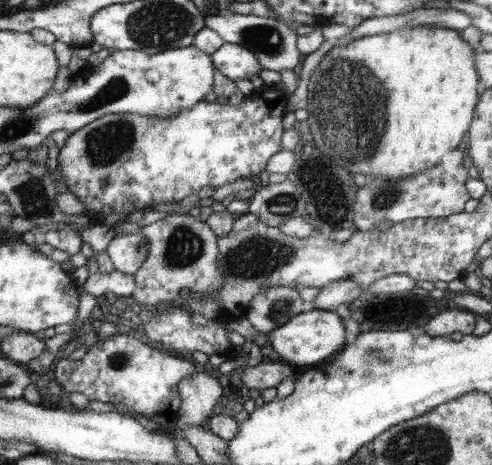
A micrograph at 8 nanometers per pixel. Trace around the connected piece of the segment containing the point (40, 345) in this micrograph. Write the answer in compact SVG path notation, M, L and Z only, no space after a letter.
M18 331L3 338L1 354L16 363L28 364L46 350L46 343L34 333Z

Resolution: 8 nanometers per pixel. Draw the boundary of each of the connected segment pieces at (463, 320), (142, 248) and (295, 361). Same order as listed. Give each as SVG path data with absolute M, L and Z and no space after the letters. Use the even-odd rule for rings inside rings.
M446 309L432 317L424 330L430 336L441 337L452 332L462 332L469 335L476 327L475 313L463 309Z
M140 231L120 234L109 243L107 251L118 272L133 275L147 259L148 241Z
M309 307L308 310L293 316L281 327L270 333L269 344L278 352L280 360L288 360L289 364L306 368L319 366L328 358L340 353L346 346L343 318L332 311Z

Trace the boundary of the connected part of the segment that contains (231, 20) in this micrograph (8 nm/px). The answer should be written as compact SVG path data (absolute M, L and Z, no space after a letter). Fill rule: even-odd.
M205 13L206 27L214 30L222 37L224 43L242 45L251 50L257 57L258 62L268 70L294 70L304 56L297 49L296 32L290 30L282 21L274 18L262 18L262 16L250 16L236 13L223 13L223 16L210 15ZM301 58L301 59L300 59Z

